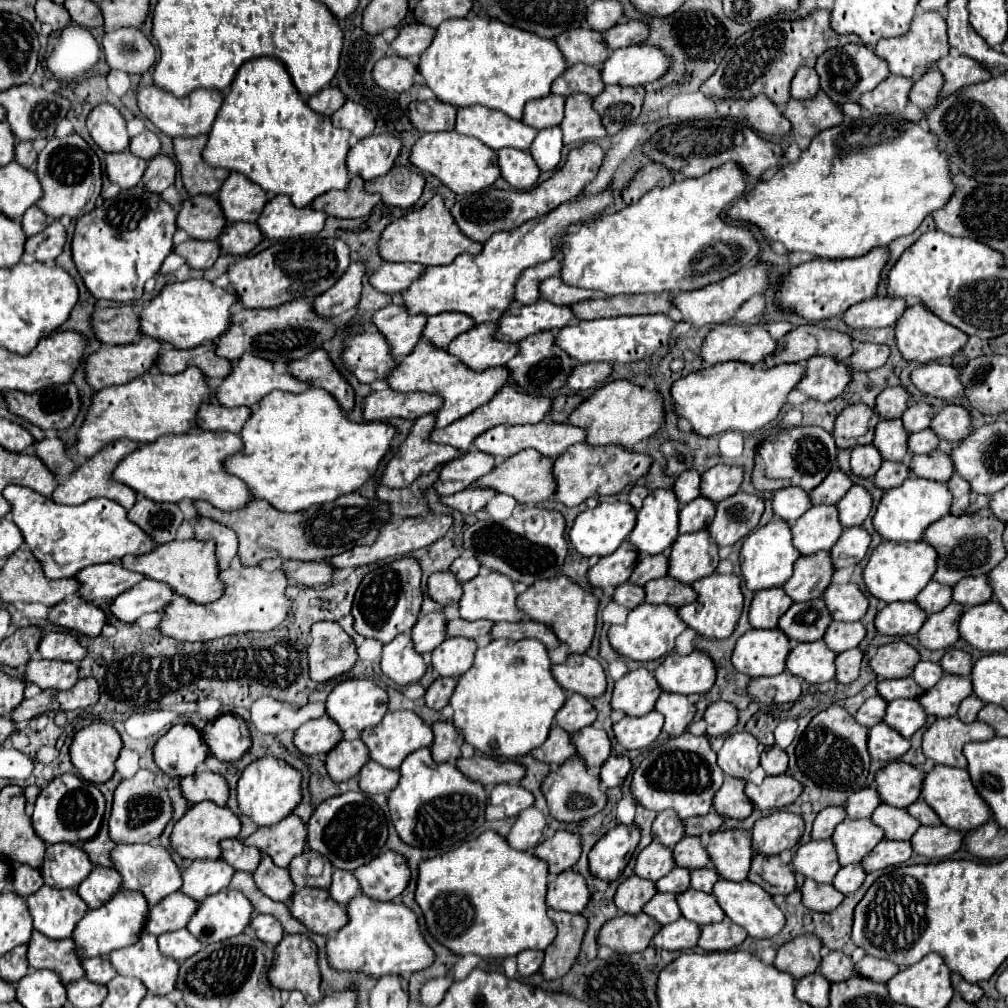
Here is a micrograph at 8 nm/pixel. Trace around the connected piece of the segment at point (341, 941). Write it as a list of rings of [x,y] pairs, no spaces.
[[[358,893],[348,905],[348,923],[328,937],[328,965],[334,971],[362,971],[370,977],[416,973],[434,961],[434,951],[426,945],[416,915],[404,903],[376,901]]]

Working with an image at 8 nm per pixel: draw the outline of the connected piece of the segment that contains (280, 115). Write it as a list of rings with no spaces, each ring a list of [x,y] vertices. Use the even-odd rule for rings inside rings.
[[[260,57],[244,63],[238,69],[230,85],[230,91],[224,95],[214,127],[208,133],[208,143],[202,151],[202,159],[210,167],[222,167],[246,175],[252,183],[260,185],[270,195],[288,195],[294,207],[308,207],[318,195],[332,189],[344,189],[348,185],[348,171],[346,171],[346,153],[350,149],[348,139],[350,131],[332,127],[330,117],[316,115],[306,105],[304,97],[300,97],[280,61]]]

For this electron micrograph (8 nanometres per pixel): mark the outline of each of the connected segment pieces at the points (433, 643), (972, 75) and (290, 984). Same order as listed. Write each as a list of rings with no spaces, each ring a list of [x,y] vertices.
[[[428,613],[416,621],[416,625],[410,631],[416,653],[420,655],[430,653],[434,651],[434,647],[438,647],[446,639],[444,623],[446,623],[444,613]]]
[[[946,55],[936,65],[938,65],[938,69],[944,75],[942,97],[954,93],[960,87],[966,87],[966,85],[972,85],[972,83],[982,83],[982,81],[992,79],[992,71],[986,69],[976,59],[970,59],[970,57],[962,57],[962,55],[952,57],[952,55]]]
[[[284,935],[274,951],[268,981],[280,991],[300,991],[314,1005],[322,997],[316,945],[306,935]]]

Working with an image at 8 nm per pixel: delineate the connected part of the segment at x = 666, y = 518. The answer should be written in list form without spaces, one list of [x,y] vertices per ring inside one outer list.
[[[652,491],[638,511],[636,527],[628,535],[628,543],[642,555],[658,555],[666,551],[678,537],[678,511],[680,505],[672,491]]]

